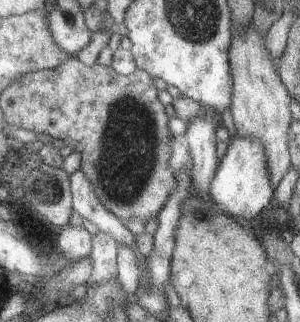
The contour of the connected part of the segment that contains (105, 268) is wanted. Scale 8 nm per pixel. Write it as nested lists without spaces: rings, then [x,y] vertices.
[[[99,232],[92,237],[90,256],[93,270],[88,285],[118,276],[118,244],[110,235]]]

